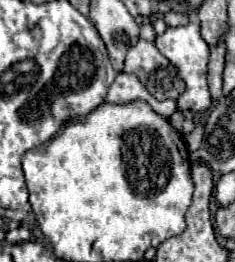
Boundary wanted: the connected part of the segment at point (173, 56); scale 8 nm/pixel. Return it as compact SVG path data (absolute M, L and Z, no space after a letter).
M196 23L180 25L180 27L166 27L162 35L156 37L156 47L160 53L178 69L178 75L186 83L186 91L178 97L178 109L180 111L206 111L212 103L212 97L208 93L208 83L206 83L206 63L208 63L208 43L200 35L200 27Z

